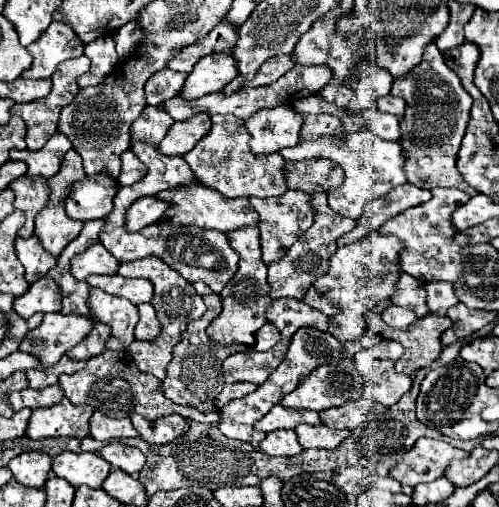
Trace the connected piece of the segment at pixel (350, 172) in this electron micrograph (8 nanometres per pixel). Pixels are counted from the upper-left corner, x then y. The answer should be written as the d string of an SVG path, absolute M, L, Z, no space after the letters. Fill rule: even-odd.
M366 130L325 136L311 142L299 142L294 147L282 149L280 155L284 159L292 159L292 161L300 161L300 159L308 159L308 157L328 157L328 159L336 161L344 169L344 183L340 185L340 189L332 189L332 193L328 193L328 205L336 213L340 213L344 217L352 217L352 219L360 219L360 213L364 213L364 205L372 197L382 197L396 185L406 183L406 177L402 171L404 151L400 149L400 145L382 141ZM365 135L370 135L370 137L365 137Z

